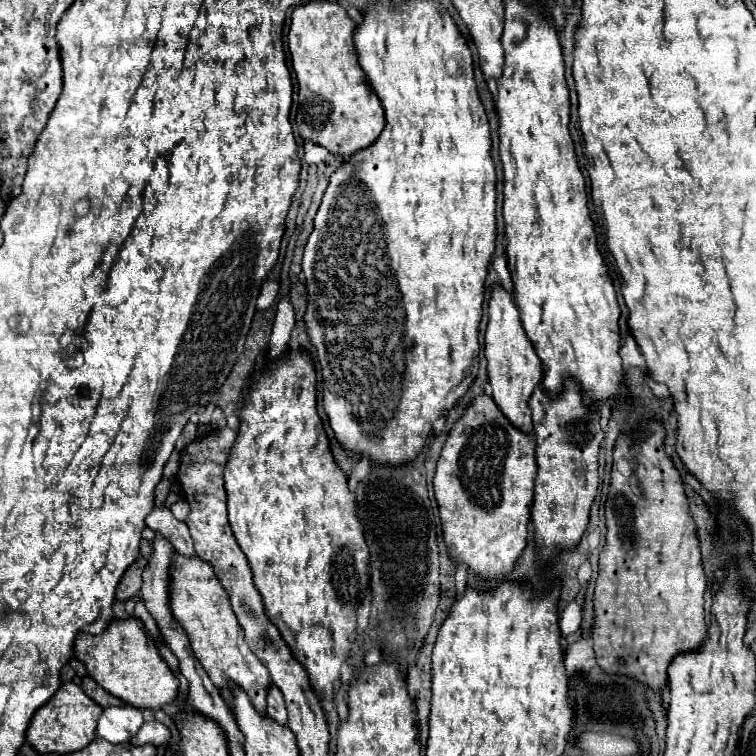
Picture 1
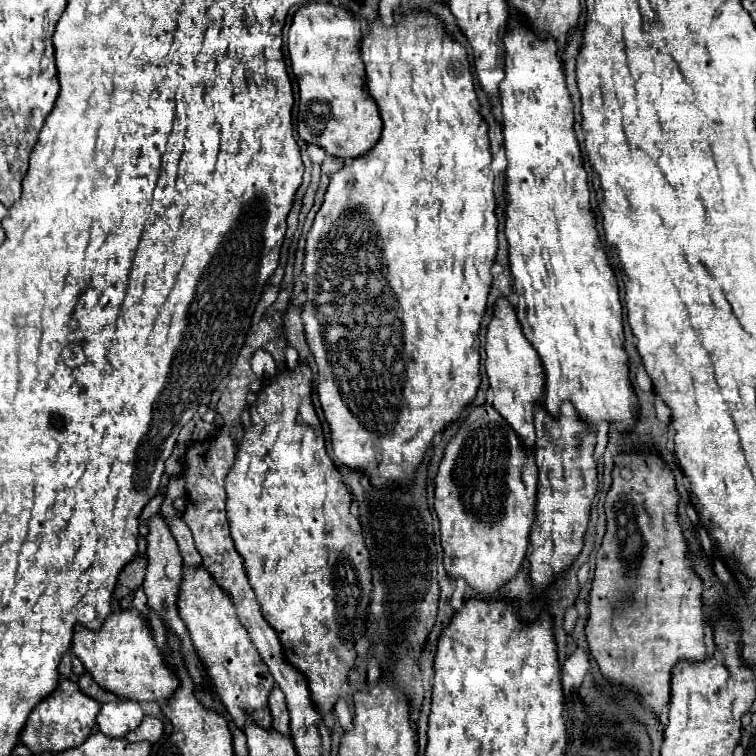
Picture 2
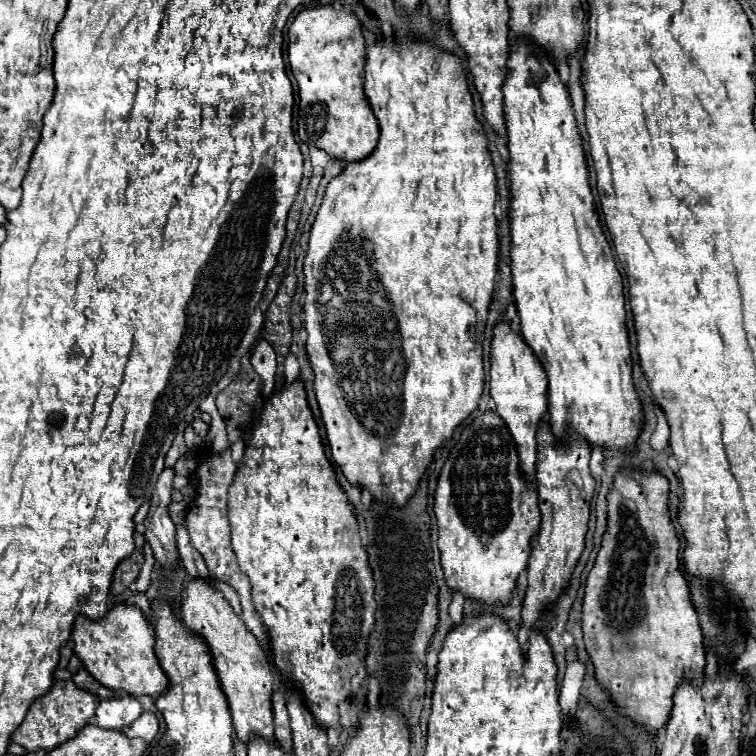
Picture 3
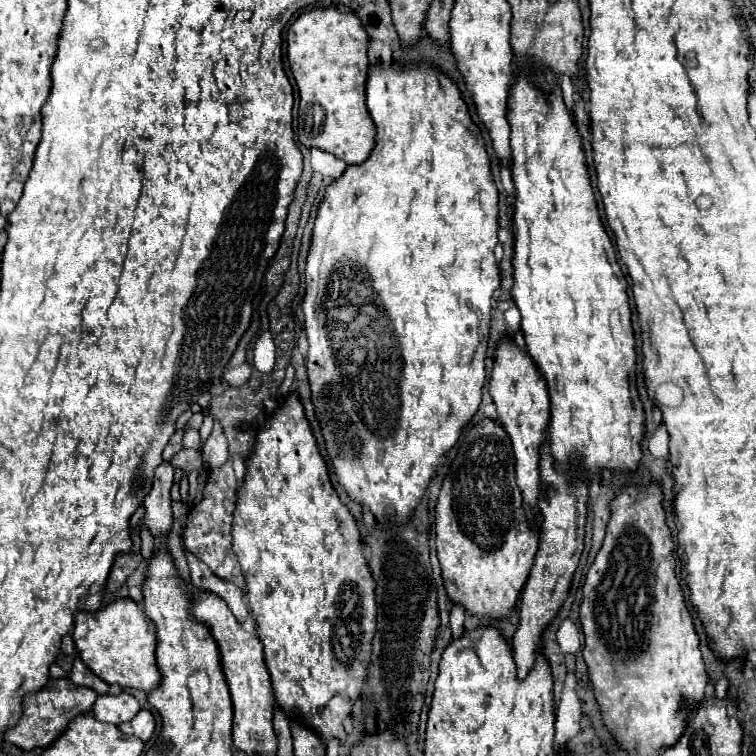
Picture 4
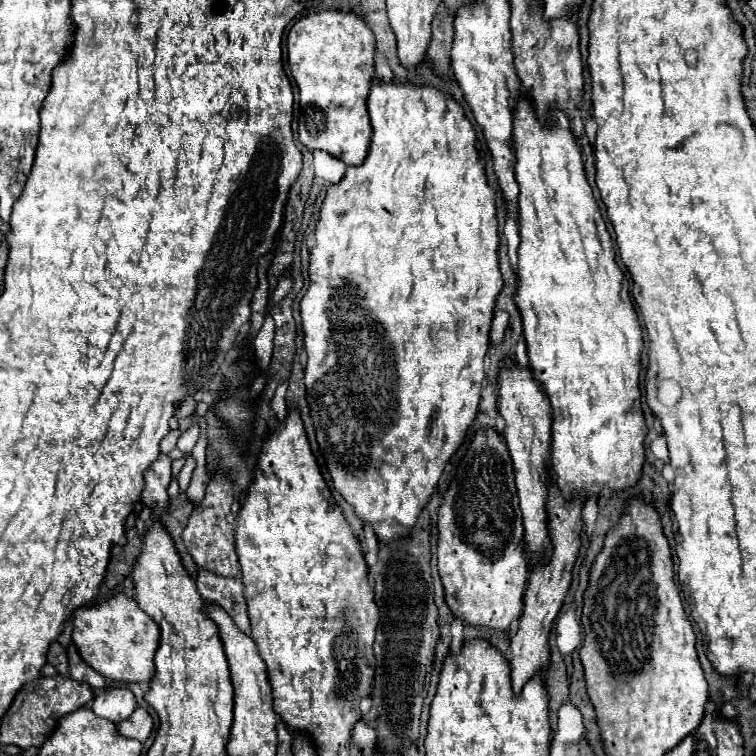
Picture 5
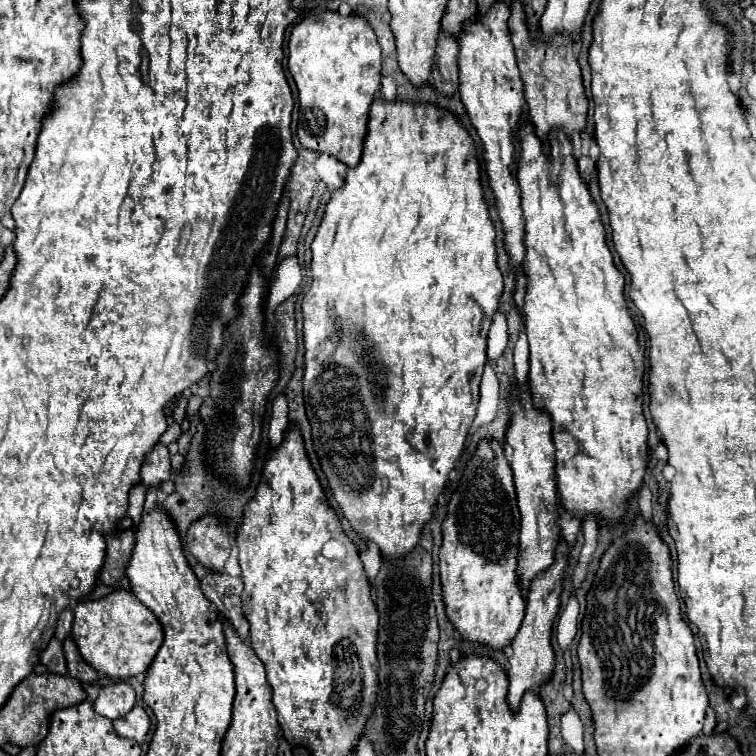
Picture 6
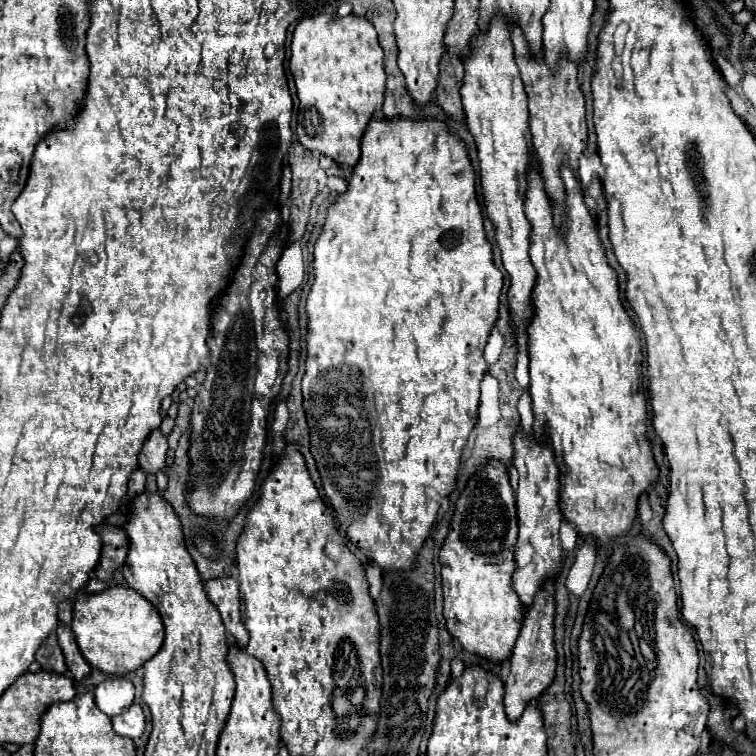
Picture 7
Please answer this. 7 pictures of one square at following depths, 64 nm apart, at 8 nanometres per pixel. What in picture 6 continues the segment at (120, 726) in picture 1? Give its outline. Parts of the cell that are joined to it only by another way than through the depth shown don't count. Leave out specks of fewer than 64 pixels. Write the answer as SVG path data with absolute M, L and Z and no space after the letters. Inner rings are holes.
M114 682L102 686L94 700L94 710L110 720L126 716L132 710L132 706L134 706L134 688L128 682Z

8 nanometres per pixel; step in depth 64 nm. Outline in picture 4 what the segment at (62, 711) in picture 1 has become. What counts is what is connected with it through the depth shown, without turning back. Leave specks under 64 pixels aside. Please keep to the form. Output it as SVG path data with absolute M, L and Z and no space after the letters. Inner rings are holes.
M68 678L48 680L48 684L42 690L38 690L34 694L26 694L22 698L22 716L14 728L8 728L8 732L4 732L4 740L10 744L16 744L22 750L46 748L64 732L64 728L68 726L68 722L74 716L78 716L82 712L90 712L92 702L96 702L96 698L98 698L98 694L92 688L76 686Z

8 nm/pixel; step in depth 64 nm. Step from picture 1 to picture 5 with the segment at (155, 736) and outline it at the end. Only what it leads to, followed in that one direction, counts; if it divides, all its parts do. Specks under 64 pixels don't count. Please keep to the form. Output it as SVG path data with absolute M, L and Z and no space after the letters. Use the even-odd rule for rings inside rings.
M140 706L132 712L132 716L128 720L122 720L122 722L116 724L116 728L118 728L118 732L122 736L134 738L138 742L144 742L148 738L148 734L152 732L152 726L154 724L152 724L150 714L144 708L140 708Z

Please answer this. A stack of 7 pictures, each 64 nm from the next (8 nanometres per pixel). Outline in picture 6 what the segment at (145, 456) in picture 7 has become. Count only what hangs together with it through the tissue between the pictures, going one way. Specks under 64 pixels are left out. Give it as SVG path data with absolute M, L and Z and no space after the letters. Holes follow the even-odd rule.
M158 442L144 458L142 470L140 470L140 478L144 482L144 486L154 486L158 488L162 480L170 478L170 454L166 444Z

